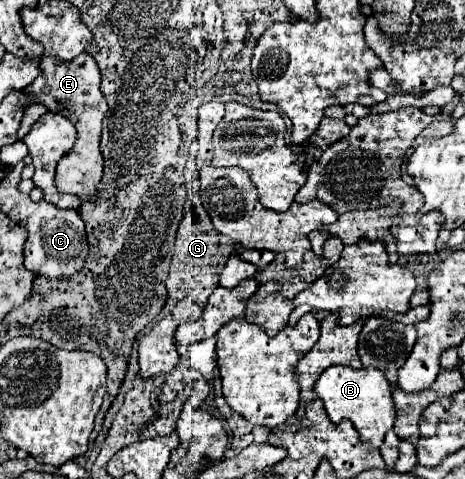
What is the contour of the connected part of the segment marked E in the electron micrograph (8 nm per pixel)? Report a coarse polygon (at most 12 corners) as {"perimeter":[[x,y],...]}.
{"perimeter":[[92,55],[44,57],[24,89],[64,115],[76,143],[56,189],[92,199],[102,179],[108,103]]}

